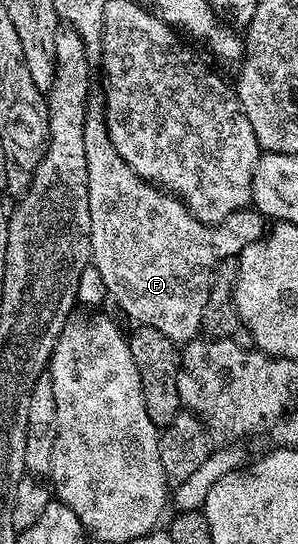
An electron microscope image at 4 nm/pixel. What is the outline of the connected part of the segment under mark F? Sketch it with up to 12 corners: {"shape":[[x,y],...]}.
{"shape":[[84,122],[90,259],[107,297],[176,342],[212,273],[264,235],[202,224]]}

